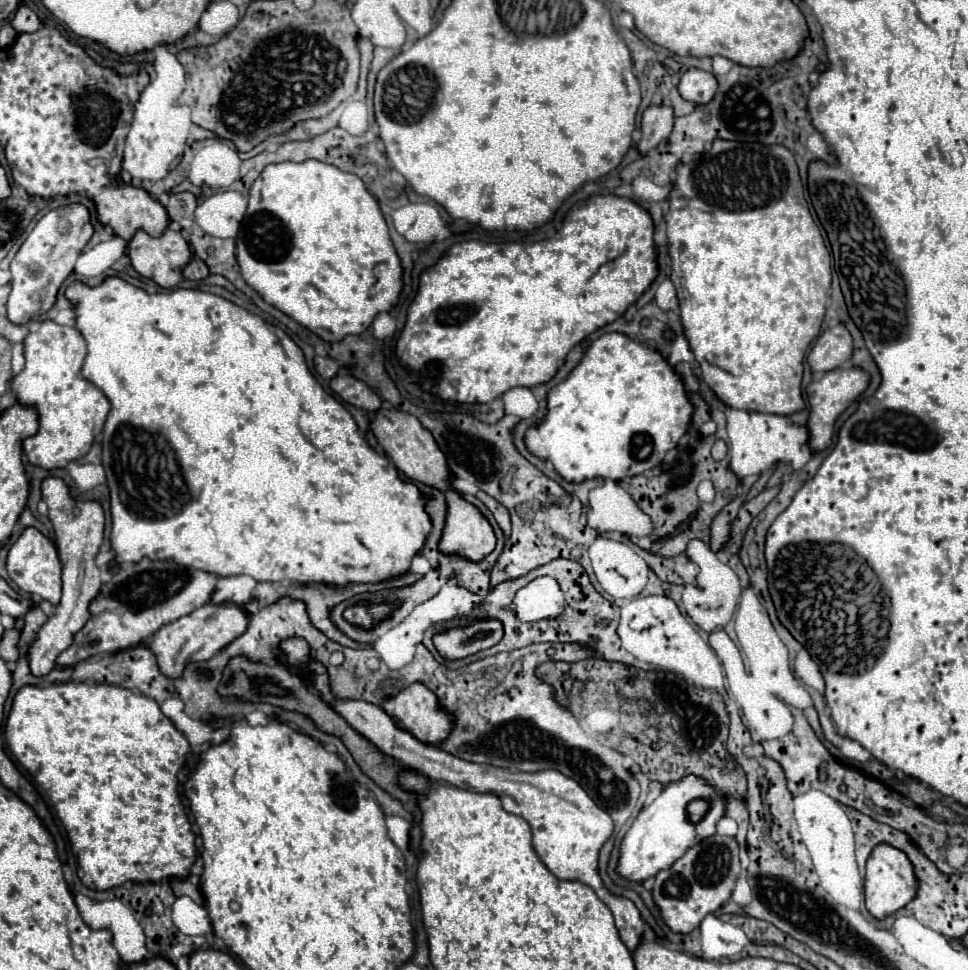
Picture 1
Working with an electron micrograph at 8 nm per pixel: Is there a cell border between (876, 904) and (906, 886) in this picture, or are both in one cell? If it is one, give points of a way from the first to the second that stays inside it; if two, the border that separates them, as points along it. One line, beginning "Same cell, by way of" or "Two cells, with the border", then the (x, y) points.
Same cell, by way of (887, 896)

